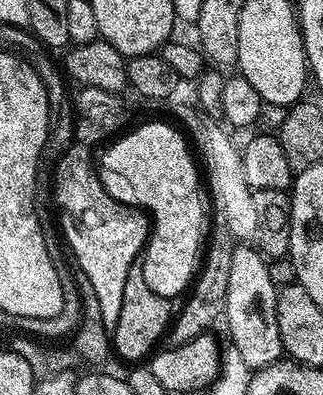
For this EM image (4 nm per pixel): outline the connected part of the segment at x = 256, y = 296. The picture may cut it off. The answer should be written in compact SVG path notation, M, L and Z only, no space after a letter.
M248 244L235 247L224 318L228 320L233 349L240 353L240 358L251 370L268 367L284 354L276 319L278 290L270 281L267 268L265 257L255 247Z

